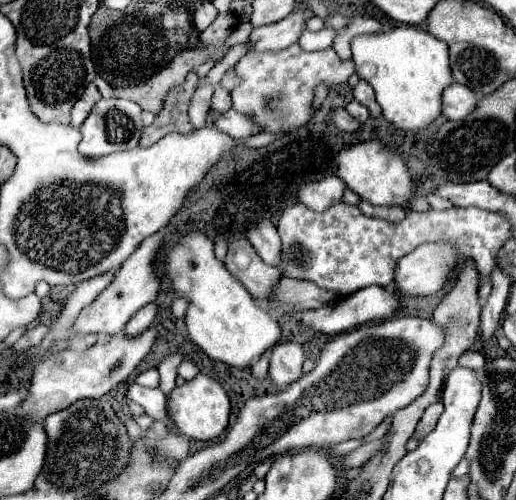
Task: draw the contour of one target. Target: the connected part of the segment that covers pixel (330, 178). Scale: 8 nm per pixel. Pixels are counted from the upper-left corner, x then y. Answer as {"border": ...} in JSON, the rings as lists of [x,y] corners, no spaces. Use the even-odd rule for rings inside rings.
{"border":[[[326,175],[320,181],[304,181],[296,189],[296,197],[300,203],[304,203],[308,209],[324,211],[328,205],[340,203],[344,193],[344,183],[336,175]]]}

